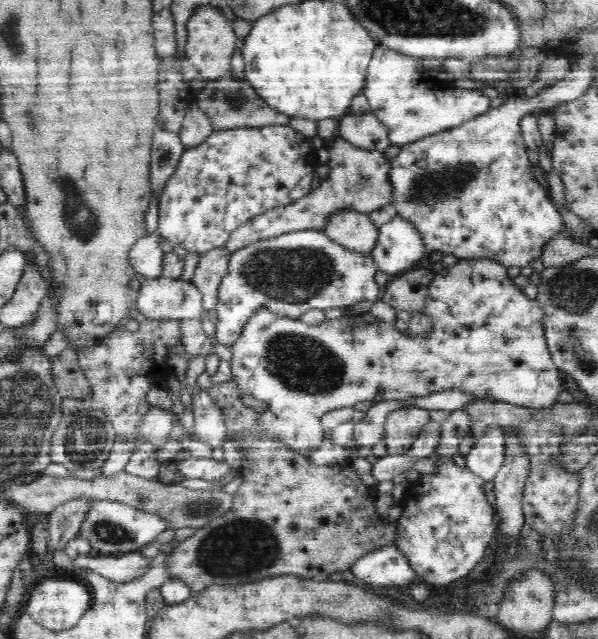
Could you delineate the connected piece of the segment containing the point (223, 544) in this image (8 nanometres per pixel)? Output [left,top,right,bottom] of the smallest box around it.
[166,382,397,593]

